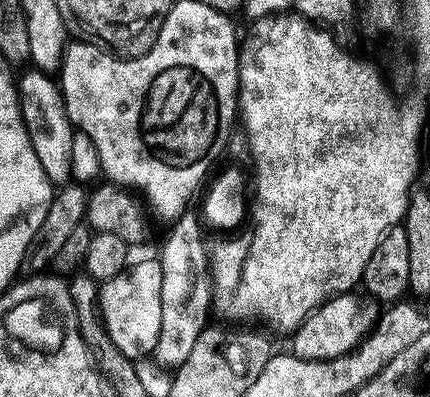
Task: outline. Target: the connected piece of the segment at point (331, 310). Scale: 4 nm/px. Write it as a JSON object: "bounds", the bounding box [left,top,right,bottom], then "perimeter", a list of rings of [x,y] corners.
{"bounds":[293,294,380,360],"perimeter":[[[339,294],[314,309],[310,317],[293,333],[293,355],[305,360],[331,360],[357,348],[379,323],[380,308],[369,295]]]}

